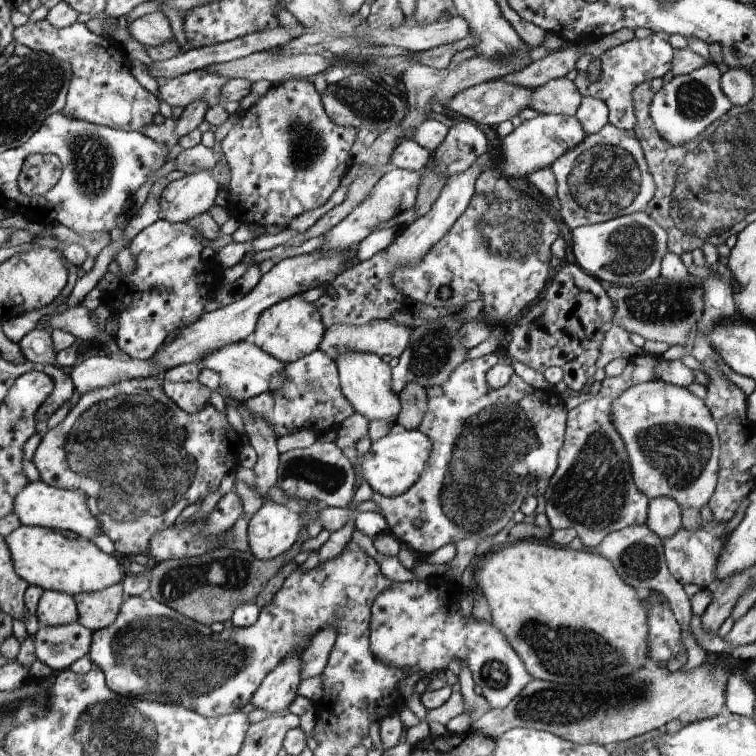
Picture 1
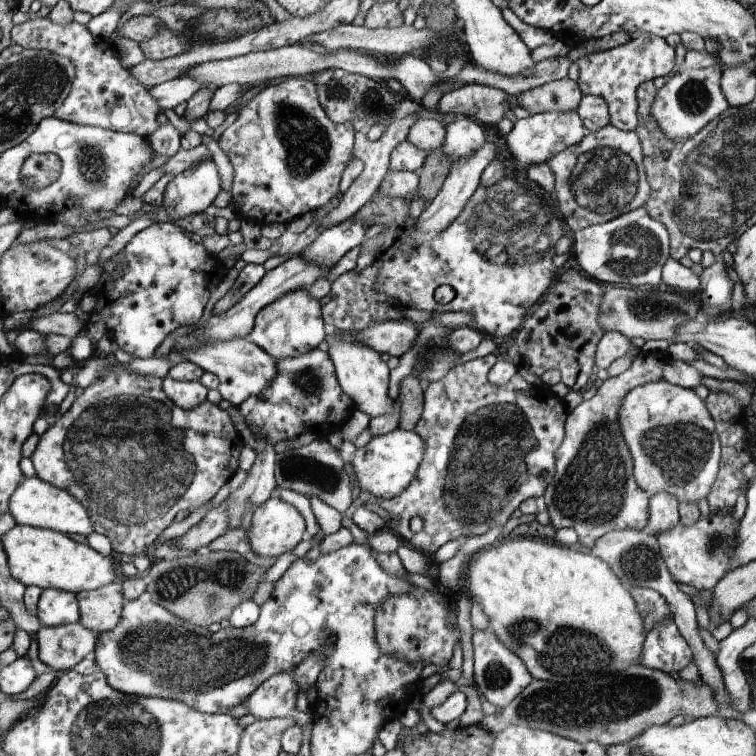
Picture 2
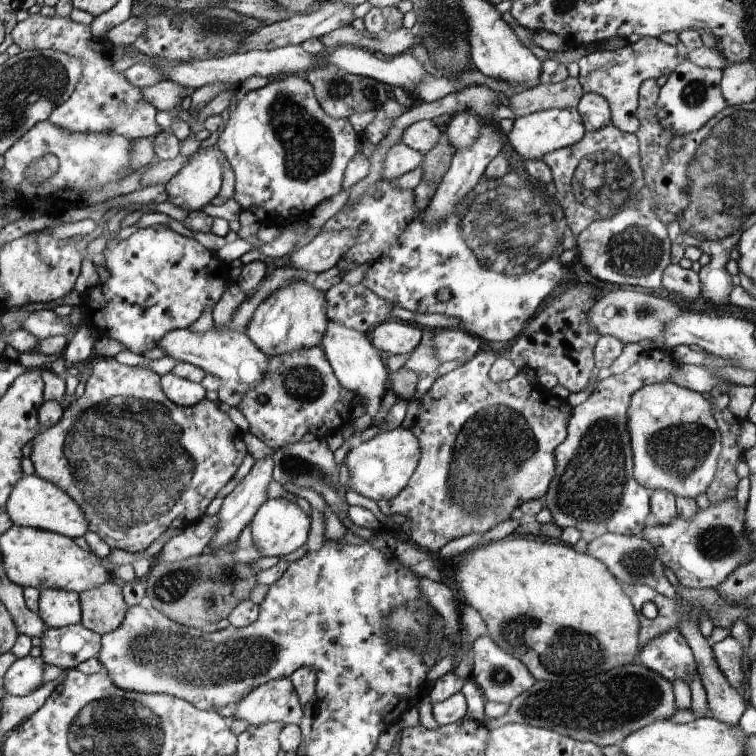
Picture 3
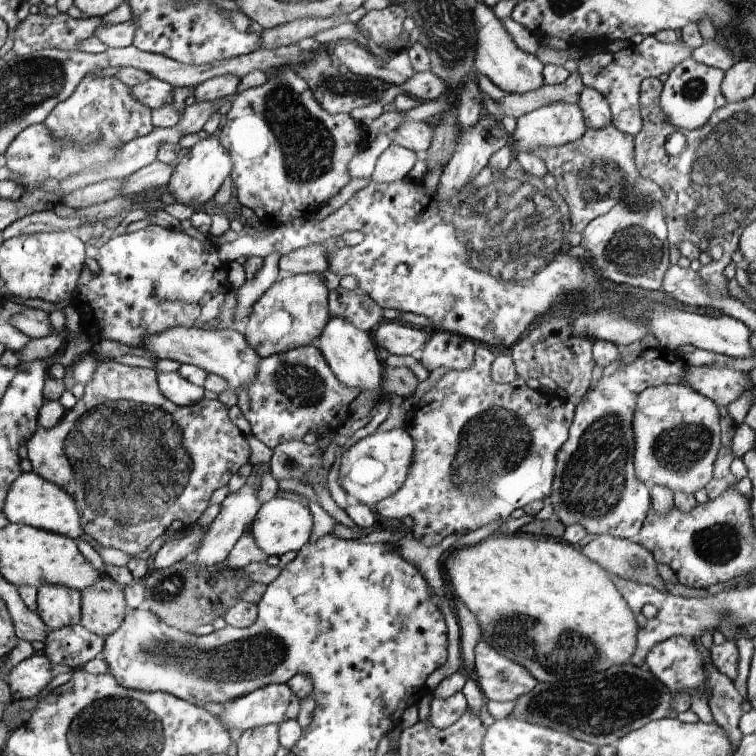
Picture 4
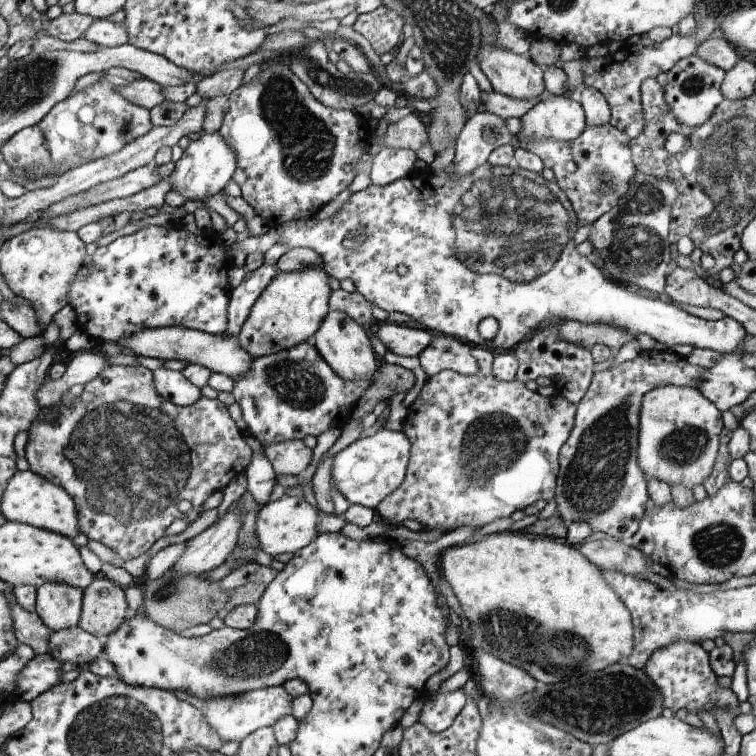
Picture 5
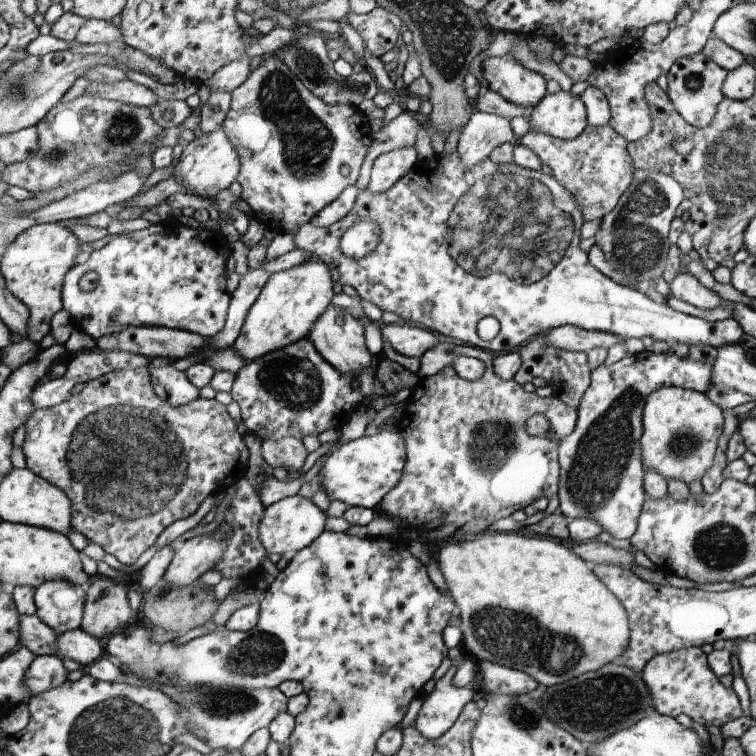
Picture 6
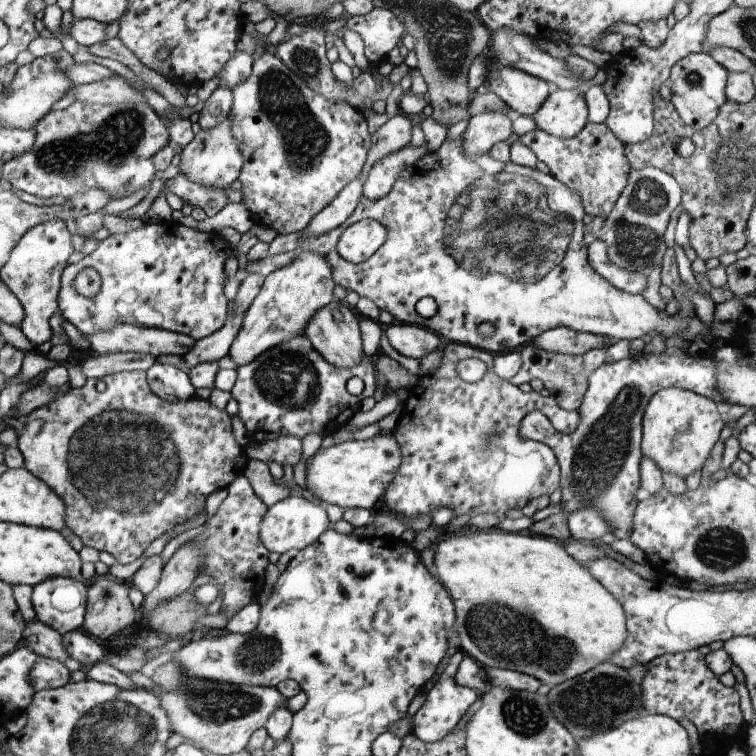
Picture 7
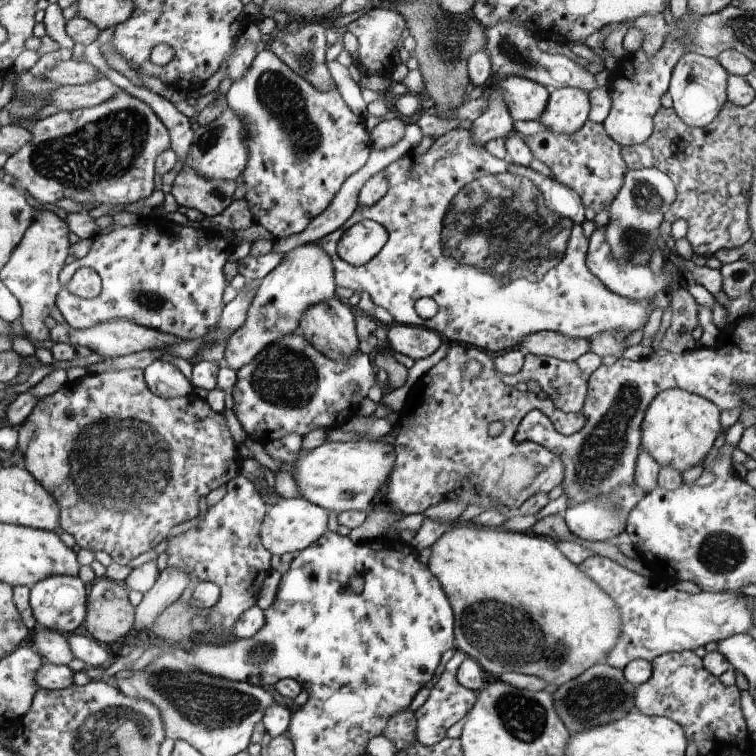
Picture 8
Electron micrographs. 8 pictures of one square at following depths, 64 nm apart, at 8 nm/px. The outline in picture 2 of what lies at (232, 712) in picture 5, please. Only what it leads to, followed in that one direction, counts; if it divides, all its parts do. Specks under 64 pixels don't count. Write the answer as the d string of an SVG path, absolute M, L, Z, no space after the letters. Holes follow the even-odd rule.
M288 669L274 673L266 679L252 695L246 704L248 714L261 720L276 718L293 718L296 725L305 731L312 731L313 712L309 708L307 712L297 711L297 696L299 694L298 680L295 679L294 670Z

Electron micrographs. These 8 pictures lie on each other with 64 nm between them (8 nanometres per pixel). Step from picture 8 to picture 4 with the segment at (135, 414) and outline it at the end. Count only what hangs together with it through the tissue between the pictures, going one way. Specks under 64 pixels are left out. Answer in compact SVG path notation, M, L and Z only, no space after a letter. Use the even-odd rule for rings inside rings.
M101 359L93 377L85 385L85 393L77 398L73 407L65 409L64 416L49 429L37 428L37 432L31 437L27 444L28 460L31 462L32 472L37 473L47 481L59 485L75 501L80 508L83 520L83 528L86 533L93 535L93 538L101 542L104 547L117 548L132 555L145 551L158 536L171 529L174 520L180 520L185 528L190 528L194 522L204 514L208 508L208 502L221 486L226 486L228 480L248 462L250 448L248 442L244 440L242 432L232 424L228 418L228 407L217 400L207 400L203 398L200 402L192 406L181 407L175 405L159 388L158 372L156 369L147 367L133 367L114 359Z

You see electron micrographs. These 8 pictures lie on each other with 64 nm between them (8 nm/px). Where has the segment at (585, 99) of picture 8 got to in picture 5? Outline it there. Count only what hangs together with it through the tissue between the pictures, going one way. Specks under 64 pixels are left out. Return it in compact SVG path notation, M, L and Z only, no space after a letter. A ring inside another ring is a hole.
M559 92L548 94L534 108L520 118L520 132L516 135L521 146L526 142L540 139L552 139L570 143L584 134L585 109L576 97L566 98Z

